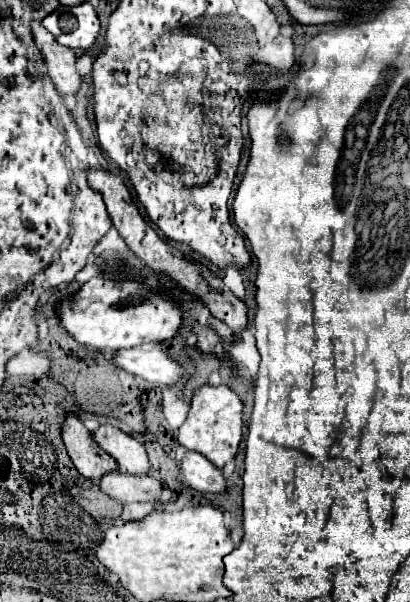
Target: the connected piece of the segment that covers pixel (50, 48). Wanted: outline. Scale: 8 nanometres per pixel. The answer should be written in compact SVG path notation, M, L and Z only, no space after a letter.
M32 24L32 34L36 40L36 46L44 52L44 58L48 64L48 74L50 74L52 82L56 84L58 92L78 94L78 90L82 86L82 76L76 68L78 56L74 54L74 50L58 44L56 38L42 24Z

